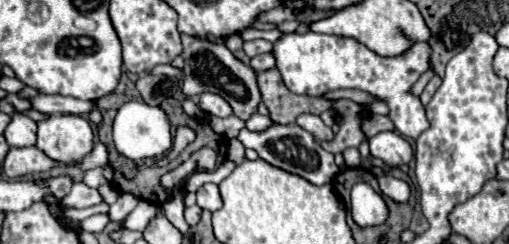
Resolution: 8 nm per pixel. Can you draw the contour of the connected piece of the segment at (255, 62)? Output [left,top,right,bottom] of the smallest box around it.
[250,53,276,71]

